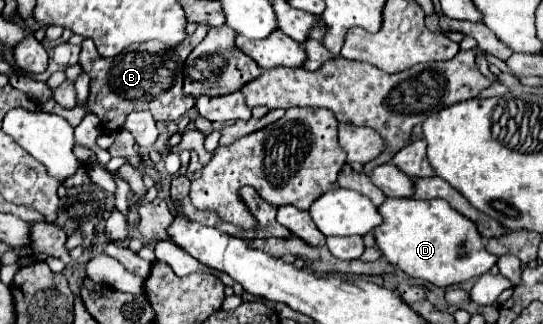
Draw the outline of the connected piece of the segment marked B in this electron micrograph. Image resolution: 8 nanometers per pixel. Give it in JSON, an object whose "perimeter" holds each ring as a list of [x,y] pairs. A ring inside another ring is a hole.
{"perimeter":[[[198,26],[192,36],[186,36],[186,40],[182,44],[176,44],[174,48],[166,48],[164,44],[146,42],[146,44],[126,48],[116,58],[102,58],[96,52],[92,40],[86,38],[82,42],[82,52],[80,52],[80,66],[92,78],[90,80],[90,96],[86,100],[86,106],[74,106],[72,110],[66,110],[58,102],[48,100],[42,104],[42,110],[64,116],[72,126],[78,126],[82,122],[84,114],[92,112],[100,118],[104,132],[122,130],[126,116],[134,110],[148,110],[148,112],[152,112],[154,120],[162,120],[162,122],[178,120],[194,106],[194,98],[184,96],[184,92],[182,92],[184,60],[198,46],[198,42],[204,40],[208,30],[210,30],[208,26]]]}

